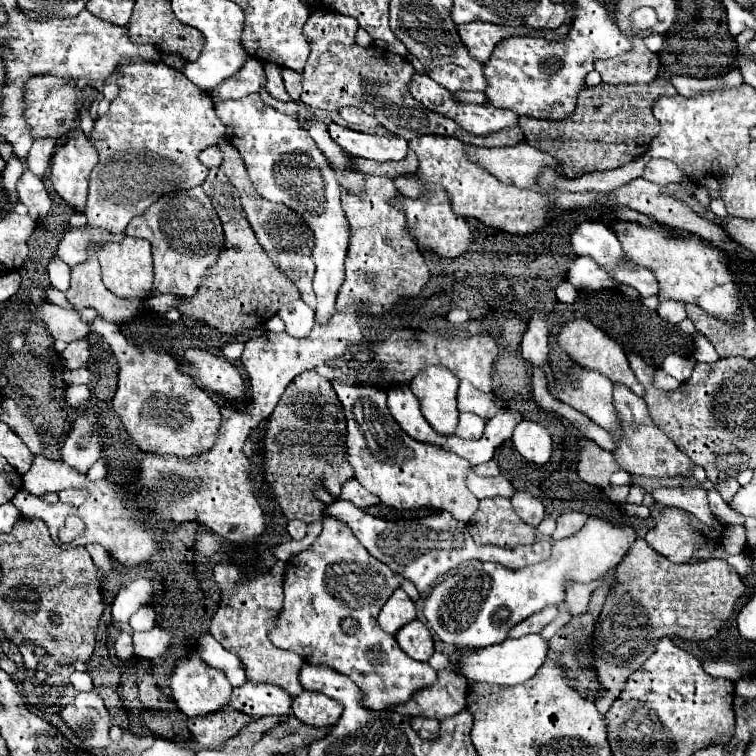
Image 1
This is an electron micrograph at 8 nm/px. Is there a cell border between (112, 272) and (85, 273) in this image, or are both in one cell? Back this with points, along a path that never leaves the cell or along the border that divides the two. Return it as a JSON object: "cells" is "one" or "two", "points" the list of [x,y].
{"cells":"two","points":[[107,242],[106,246],[100,250],[98,256],[105,287],[121,299],[139,300],[142,304]]}

